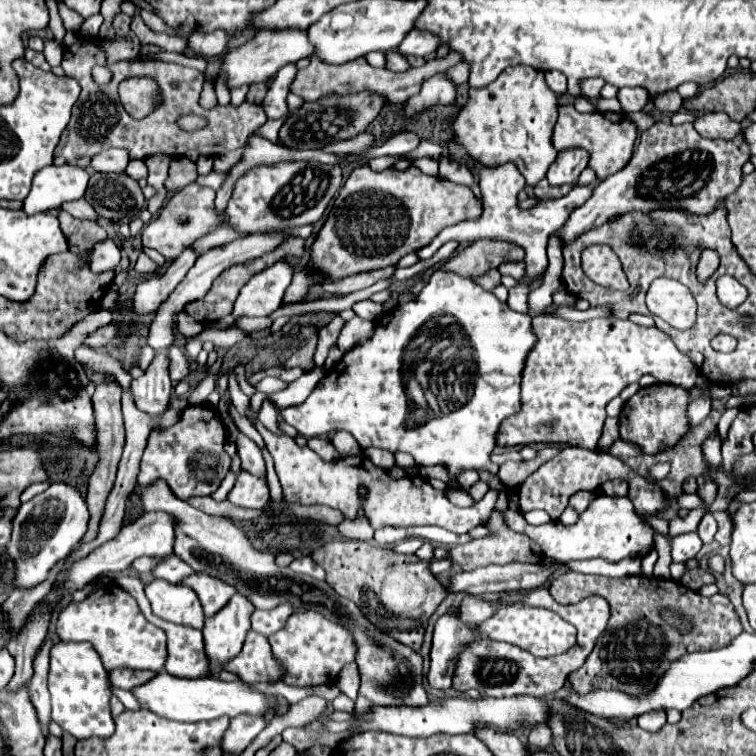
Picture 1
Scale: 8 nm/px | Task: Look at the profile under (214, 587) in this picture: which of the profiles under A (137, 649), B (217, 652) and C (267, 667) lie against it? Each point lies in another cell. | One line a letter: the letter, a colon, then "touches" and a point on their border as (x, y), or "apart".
A: apart
B: touches (221, 609)
C: apart

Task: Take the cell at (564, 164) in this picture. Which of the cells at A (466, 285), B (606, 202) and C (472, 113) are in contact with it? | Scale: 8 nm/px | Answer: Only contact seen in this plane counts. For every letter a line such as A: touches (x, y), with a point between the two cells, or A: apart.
A: apart
B: apart
C: touches (551, 163)

